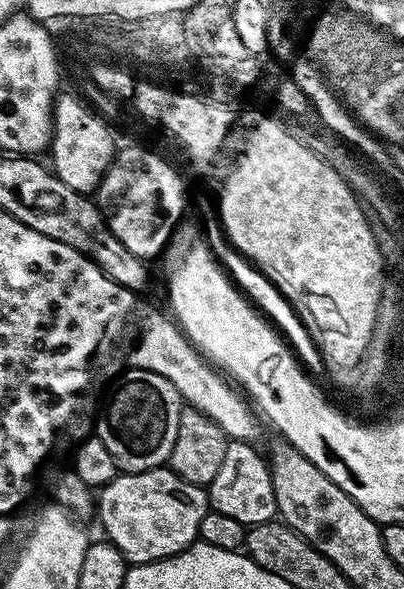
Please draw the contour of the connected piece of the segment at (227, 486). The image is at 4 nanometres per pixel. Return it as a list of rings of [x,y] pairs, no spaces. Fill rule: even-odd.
[[[243,440],[230,441],[225,450],[225,458],[221,462],[221,470],[217,470],[217,478],[209,485],[209,504],[214,511],[229,514],[229,518],[237,518],[245,526],[264,524],[276,519],[279,507],[271,481],[271,469],[268,461],[258,452],[255,444],[246,444]]]

